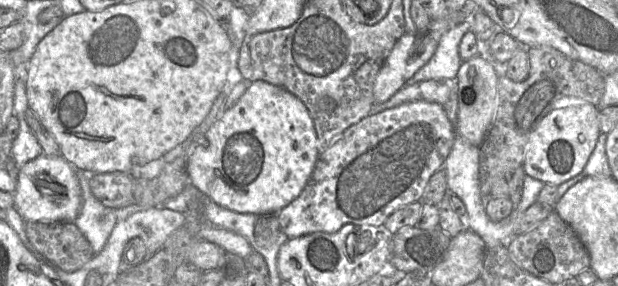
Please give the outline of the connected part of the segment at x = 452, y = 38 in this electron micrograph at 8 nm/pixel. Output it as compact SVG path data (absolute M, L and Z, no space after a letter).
M466 18L447 31L440 39L431 59L406 82L404 87L430 80L454 80L463 62L459 56L459 44L470 29L470 21Z

